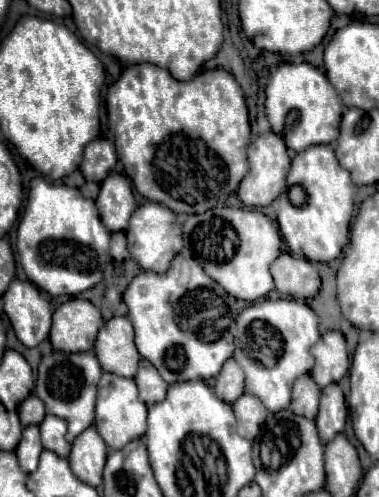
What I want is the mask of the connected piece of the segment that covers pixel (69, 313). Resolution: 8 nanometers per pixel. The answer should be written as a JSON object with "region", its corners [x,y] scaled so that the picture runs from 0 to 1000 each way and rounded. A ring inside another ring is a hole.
{"region":[[[193,598],[172,606],[161,618],[150,618],[150,626],[140,630],[140,654],[135,654],[129,682],[140,690],[140,702],[150,706],[240,706],[266,654],[272,654],[272,638],[261,622],[230,602]]]}

